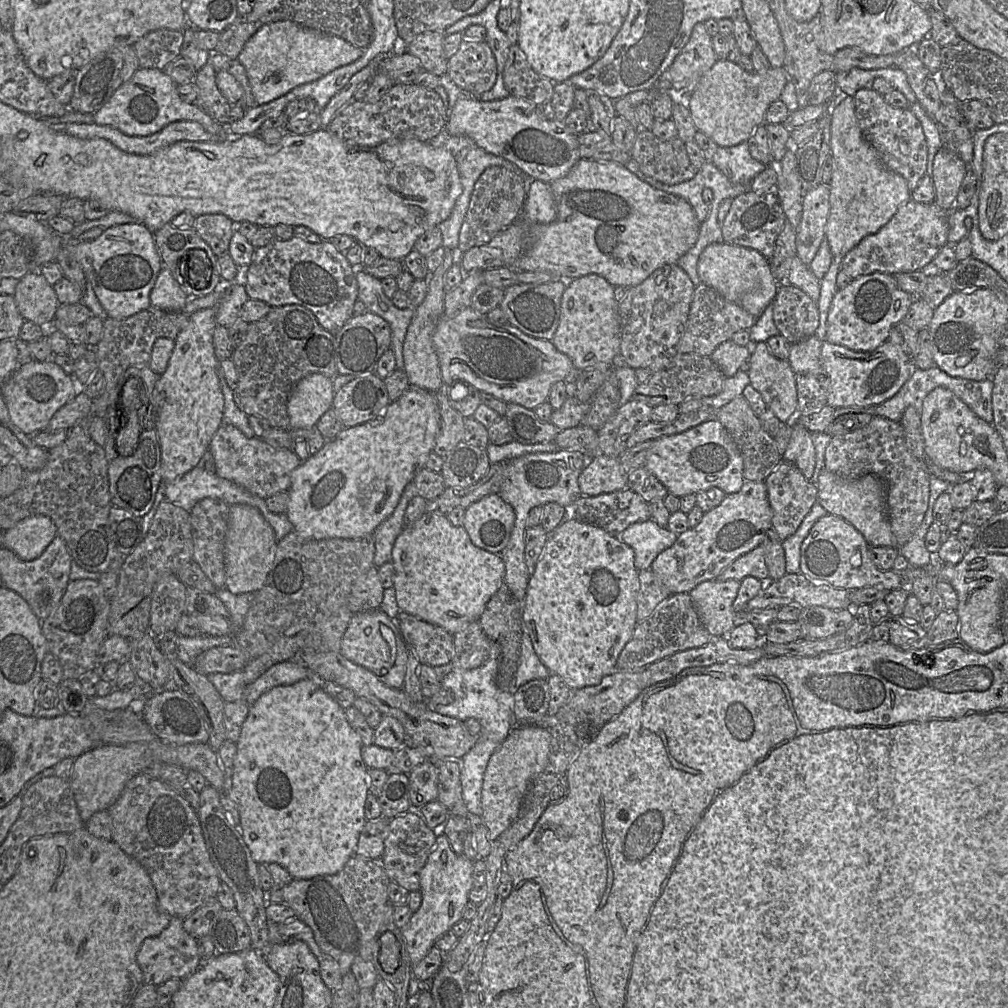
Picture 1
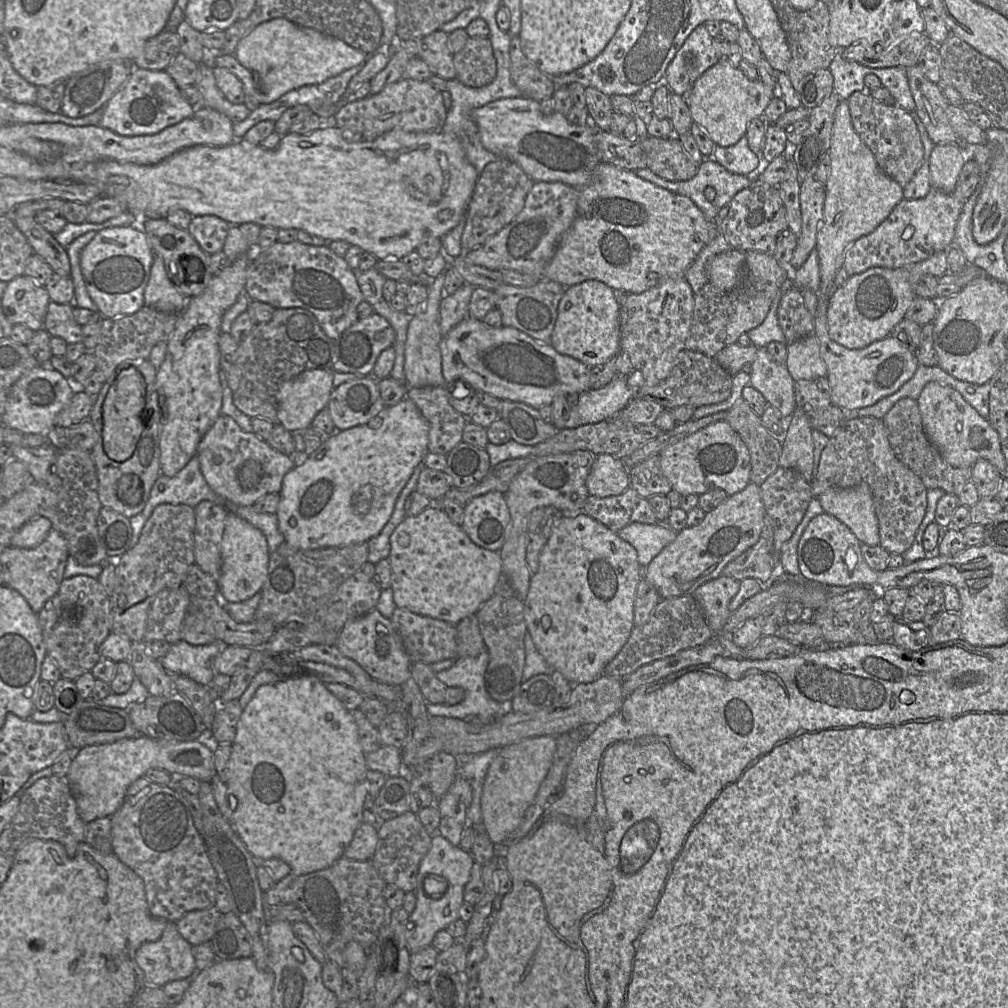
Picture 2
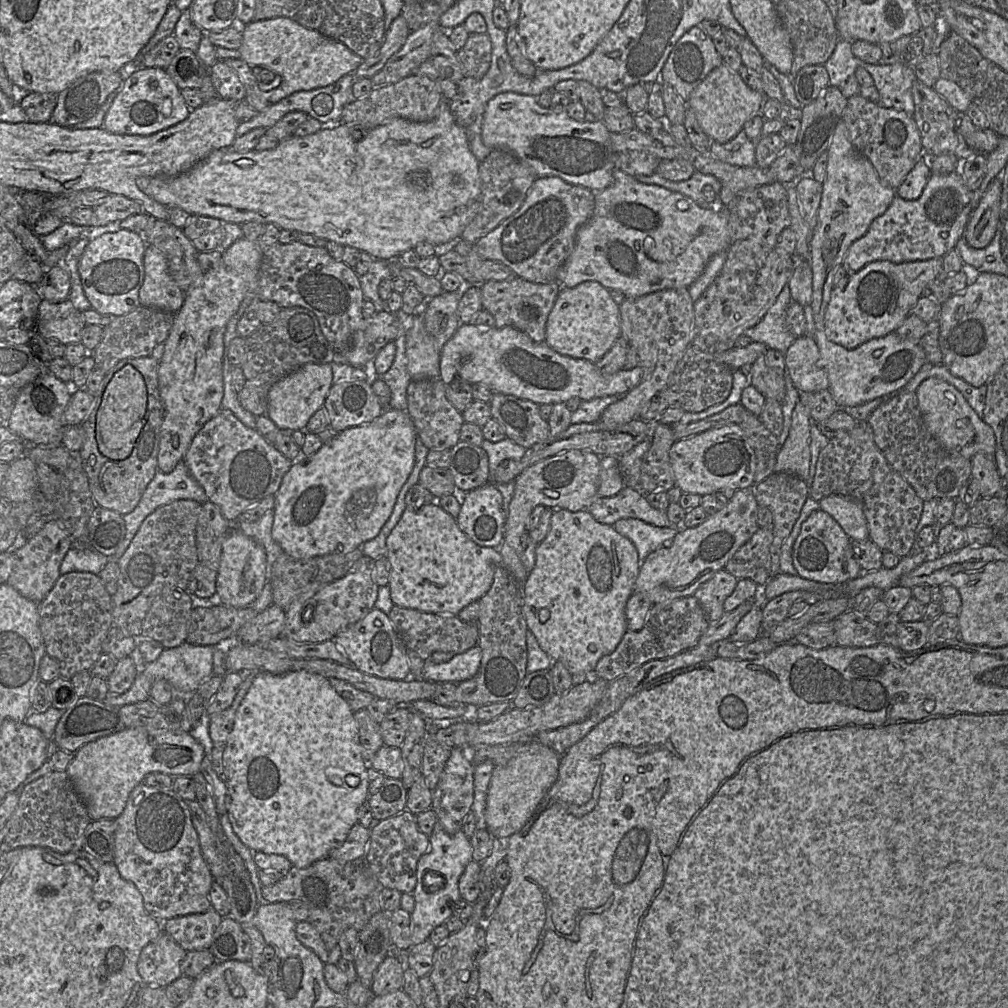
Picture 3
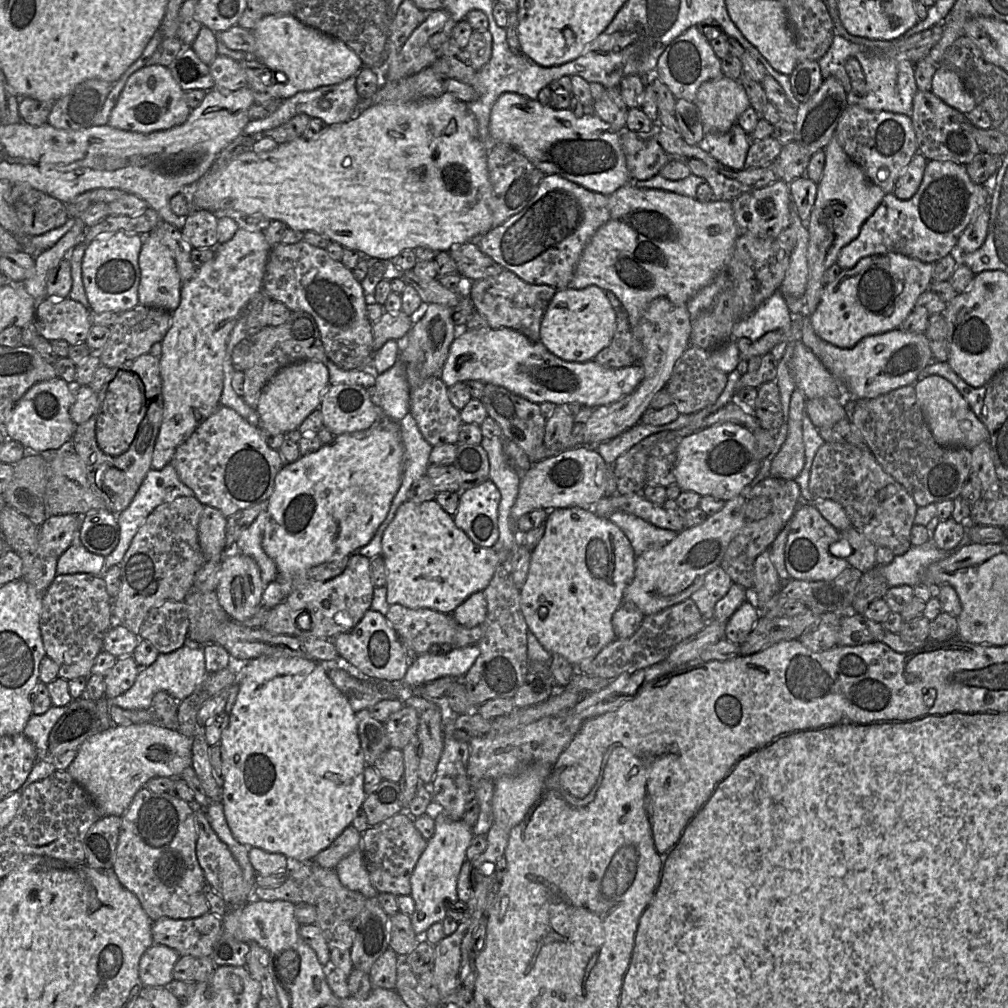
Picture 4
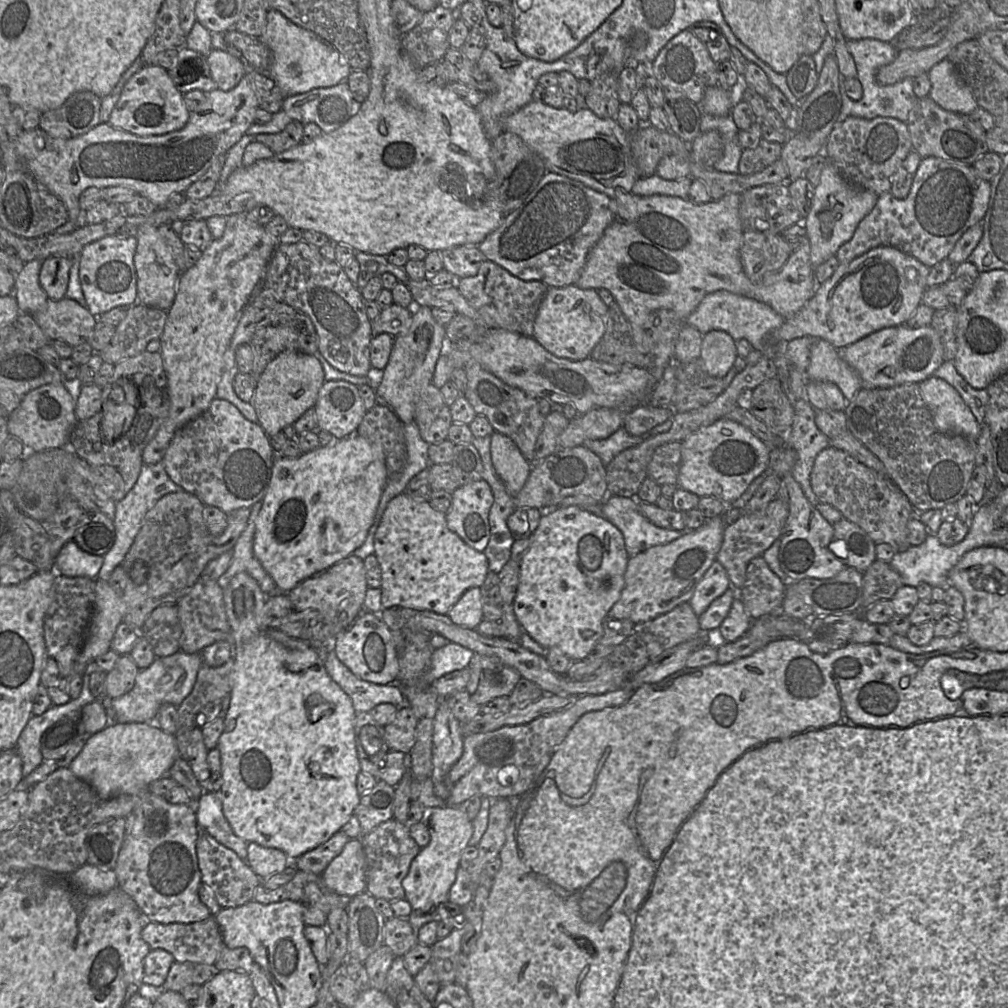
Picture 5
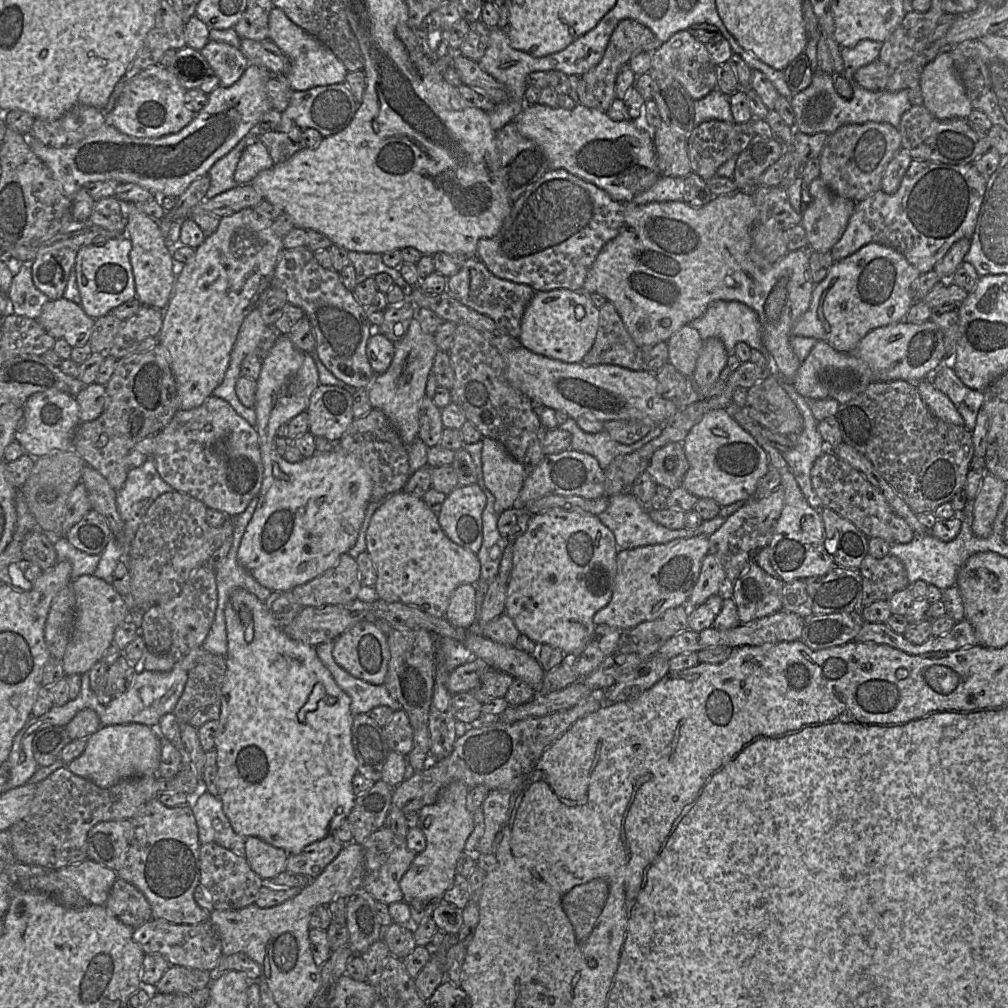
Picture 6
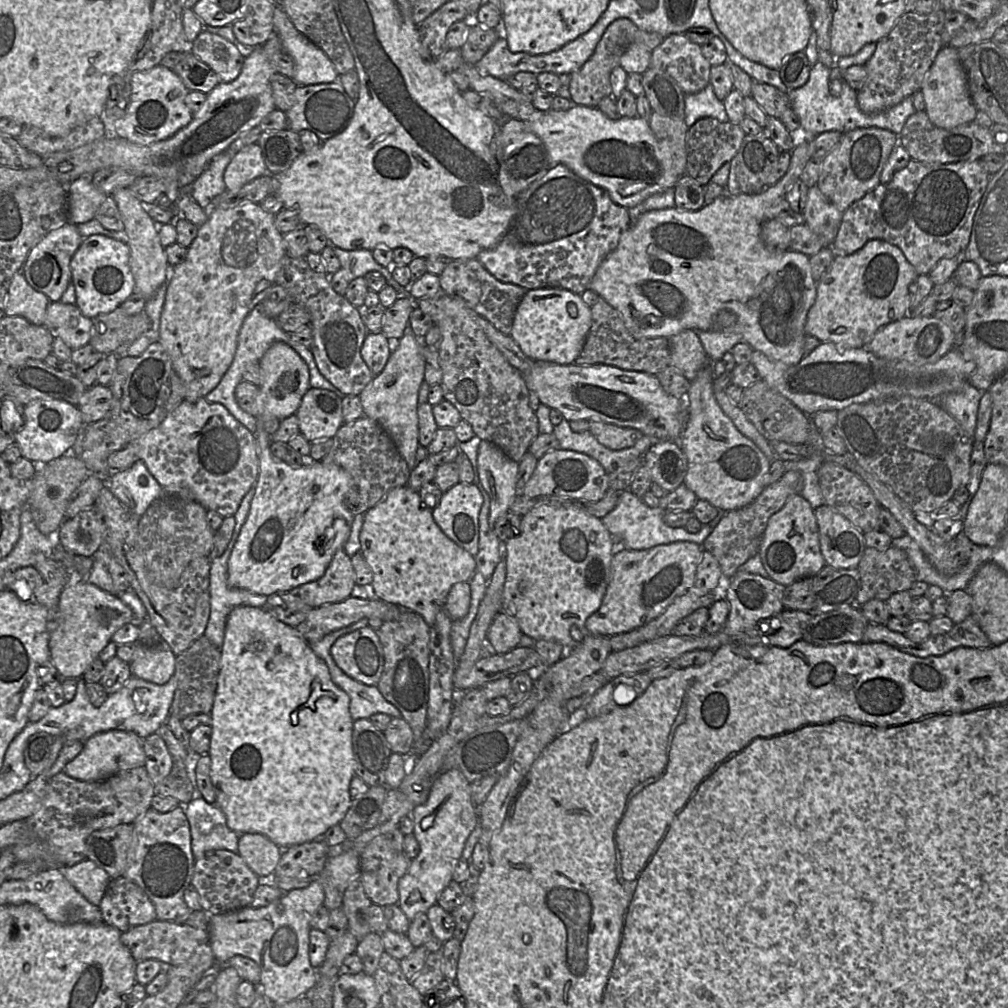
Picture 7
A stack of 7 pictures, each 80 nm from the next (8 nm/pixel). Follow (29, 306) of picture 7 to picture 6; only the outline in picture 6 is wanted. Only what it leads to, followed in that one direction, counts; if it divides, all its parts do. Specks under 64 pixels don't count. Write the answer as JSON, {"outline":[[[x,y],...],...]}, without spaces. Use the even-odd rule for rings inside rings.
{"outline":[[[31,262],[21,264],[18,273],[13,276],[7,297],[10,313],[37,320],[43,306],[50,299],[35,286],[31,264]]]}

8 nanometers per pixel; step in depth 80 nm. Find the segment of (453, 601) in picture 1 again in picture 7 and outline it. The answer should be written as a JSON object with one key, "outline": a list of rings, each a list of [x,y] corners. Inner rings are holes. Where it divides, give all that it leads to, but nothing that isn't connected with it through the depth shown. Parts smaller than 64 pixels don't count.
{"outline":[[[407,485],[391,489],[387,492],[387,494],[382,498],[380,502],[378,502],[375,506],[365,512],[359,540],[361,544],[360,552],[363,554],[365,560],[367,561],[373,572],[373,581],[370,585],[370,589],[374,597],[379,598],[385,602],[393,603],[403,608],[415,611],[424,618],[429,628],[434,624],[437,613],[442,608],[444,608],[446,598],[451,587],[458,582],[469,582],[474,572],[476,571],[476,563],[474,557],[469,552],[450,540],[442,532],[433,518],[432,510],[424,505],[419,493],[412,490]]]}

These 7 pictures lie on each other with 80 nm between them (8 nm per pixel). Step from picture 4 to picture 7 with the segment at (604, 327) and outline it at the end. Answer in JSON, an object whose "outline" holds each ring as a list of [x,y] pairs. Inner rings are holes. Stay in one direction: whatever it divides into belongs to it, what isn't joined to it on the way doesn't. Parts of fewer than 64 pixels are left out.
{"outline":[[[538,288],[525,292],[517,306],[510,337],[533,361],[574,364],[591,327],[591,311],[580,297],[562,288]]]}

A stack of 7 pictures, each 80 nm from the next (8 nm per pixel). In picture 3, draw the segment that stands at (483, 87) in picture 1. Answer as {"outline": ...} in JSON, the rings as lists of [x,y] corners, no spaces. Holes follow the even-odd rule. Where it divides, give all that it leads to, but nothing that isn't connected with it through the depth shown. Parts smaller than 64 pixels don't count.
{"outline":[[[470,34],[464,47],[458,51],[465,78],[482,79],[492,61],[492,42],[488,34]]]}

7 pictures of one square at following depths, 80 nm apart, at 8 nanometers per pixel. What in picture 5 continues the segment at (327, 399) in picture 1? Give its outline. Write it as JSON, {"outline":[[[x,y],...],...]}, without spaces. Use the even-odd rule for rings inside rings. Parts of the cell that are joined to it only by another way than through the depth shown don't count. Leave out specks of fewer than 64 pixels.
{"outline":[[[285,350],[278,354],[257,380],[252,405],[258,423],[271,437],[287,426],[293,425],[308,409],[313,408],[319,391],[325,382],[325,373],[320,361],[313,355]]]}

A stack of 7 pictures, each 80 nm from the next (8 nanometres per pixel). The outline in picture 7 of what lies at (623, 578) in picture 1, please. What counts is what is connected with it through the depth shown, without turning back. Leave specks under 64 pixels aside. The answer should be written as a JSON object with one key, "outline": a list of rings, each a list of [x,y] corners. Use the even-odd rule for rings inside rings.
{"outline":[[[543,504],[521,517],[520,534],[505,542],[506,577],[501,612],[512,618],[522,634],[534,641],[558,642],[572,650],[589,633],[585,621],[601,605],[610,580],[610,564],[616,545],[600,518],[575,506]]]}

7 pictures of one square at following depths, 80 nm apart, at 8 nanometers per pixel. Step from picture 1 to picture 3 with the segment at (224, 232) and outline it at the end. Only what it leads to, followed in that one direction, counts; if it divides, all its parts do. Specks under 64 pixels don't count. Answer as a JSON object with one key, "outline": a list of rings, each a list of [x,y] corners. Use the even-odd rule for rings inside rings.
{"outline":[[[191,215],[183,231],[199,252],[207,252],[220,248],[223,223],[214,217]]]}

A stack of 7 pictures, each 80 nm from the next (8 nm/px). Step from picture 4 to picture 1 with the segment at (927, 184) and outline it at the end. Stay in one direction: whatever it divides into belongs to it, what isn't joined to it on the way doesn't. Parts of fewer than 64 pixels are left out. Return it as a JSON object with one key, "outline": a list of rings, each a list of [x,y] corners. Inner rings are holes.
{"outline":[[[910,199],[880,230],[864,237],[844,255],[841,270],[851,279],[875,272],[896,275],[923,270],[948,242],[949,213],[934,202],[918,203]]]}

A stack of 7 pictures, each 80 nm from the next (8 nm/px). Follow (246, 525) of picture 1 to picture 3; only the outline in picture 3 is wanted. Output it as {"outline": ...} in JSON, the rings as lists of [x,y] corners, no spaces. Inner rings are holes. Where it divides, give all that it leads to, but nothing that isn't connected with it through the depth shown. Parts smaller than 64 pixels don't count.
{"outline":[[[230,524],[230,531],[223,542],[221,561],[217,572],[216,594],[222,601],[221,605],[235,608],[251,606],[266,583],[266,561],[265,548],[243,534],[237,525]]]}

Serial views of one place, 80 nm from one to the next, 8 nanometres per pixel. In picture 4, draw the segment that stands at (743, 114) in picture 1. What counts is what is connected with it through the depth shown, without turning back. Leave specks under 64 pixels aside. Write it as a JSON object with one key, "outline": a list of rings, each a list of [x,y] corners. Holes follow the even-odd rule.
{"outline":[[[725,76],[705,81],[694,101],[705,133],[726,133],[738,117],[750,107],[749,98],[738,80]]]}

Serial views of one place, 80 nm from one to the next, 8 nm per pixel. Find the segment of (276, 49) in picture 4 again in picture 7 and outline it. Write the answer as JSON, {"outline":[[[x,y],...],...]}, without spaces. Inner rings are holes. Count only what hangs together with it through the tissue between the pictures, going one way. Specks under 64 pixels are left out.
{"outline":[[[280,6],[274,11],[273,24],[283,50],[293,58],[294,75],[291,79],[297,86],[332,83],[339,79],[328,56],[295,28]]]}

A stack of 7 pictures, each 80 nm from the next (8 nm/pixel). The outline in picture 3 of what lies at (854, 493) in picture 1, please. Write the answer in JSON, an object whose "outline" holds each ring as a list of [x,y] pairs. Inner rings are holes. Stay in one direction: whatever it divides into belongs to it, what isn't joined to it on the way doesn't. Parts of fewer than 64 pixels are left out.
{"outline":[[[830,495],[820,500],[819,506],[838,522],[851,540],[869,539],[867,521],[859,501],[840,495]]]}

